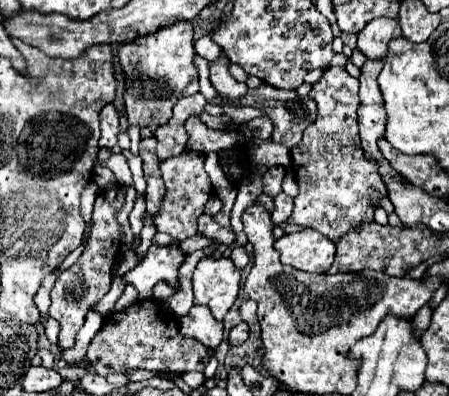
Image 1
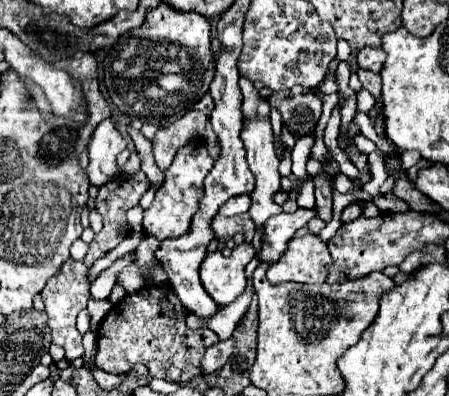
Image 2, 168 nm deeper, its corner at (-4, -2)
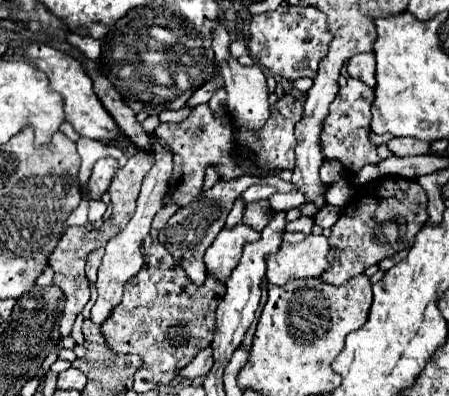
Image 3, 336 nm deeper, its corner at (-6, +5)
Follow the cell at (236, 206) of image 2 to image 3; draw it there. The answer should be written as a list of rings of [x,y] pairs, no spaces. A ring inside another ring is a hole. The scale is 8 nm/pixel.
[[[254,185],[254,187],[248,187],[248,189],[242,193],[242,199],[244,199],[244,203],[256,203],[256,201],[268,199],[268,197],[274,195],[274,193],[276,193],[276,189],[272,189],[272,187]]]

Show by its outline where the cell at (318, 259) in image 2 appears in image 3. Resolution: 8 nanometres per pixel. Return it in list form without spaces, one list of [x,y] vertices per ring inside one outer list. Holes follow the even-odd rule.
[[[306,235],[300,243],[282,243],[282,249],[266,257],[266,279],[284,285],[290,279],[320,277],[328,269],[328,239],[324,235]]]

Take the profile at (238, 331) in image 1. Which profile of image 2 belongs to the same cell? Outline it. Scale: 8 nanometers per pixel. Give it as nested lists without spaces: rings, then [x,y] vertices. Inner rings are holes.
[[[228,338],[228,340],[222,340],[222,342],[210,346],[202,358],[202,368],[200,368],[202,374],[218,372],[226,364],[226,360],[230,358],[232,348],[234,348],[234,338]]]

